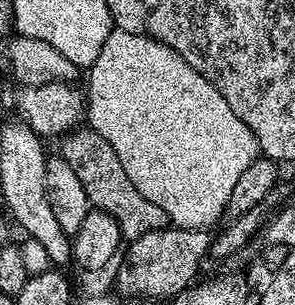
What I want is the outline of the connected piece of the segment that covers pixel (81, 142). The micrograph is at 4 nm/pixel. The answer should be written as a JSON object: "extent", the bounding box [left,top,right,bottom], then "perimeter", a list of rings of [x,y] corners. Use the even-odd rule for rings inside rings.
{"extent":[59,127,170,242],"perimeter":[[[78,127],[64,134],[61,143],[59,156],[69,164],[71,171],[75,171],[79,183],[83,183],[83,191],[87,191],[90,206],[111,215],[126,242],[139,239],[139,235],[147,235],[147,231],[170,228],[167,211],[155,207],[151,199],[143,199],[143,195],[135,191],[131,179],[127,179],[127,171],[123,171],[123,163],[119,163],[119,155],[115,155],[115,147],[111,147],[103,135],[88,127]]]}

